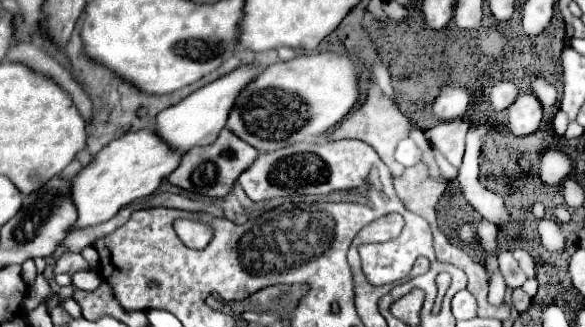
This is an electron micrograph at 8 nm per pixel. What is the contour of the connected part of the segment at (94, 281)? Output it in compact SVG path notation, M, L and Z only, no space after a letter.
M79 271L73 275L73 285L83 291L95 291L101 283L101 275L97 271Z

